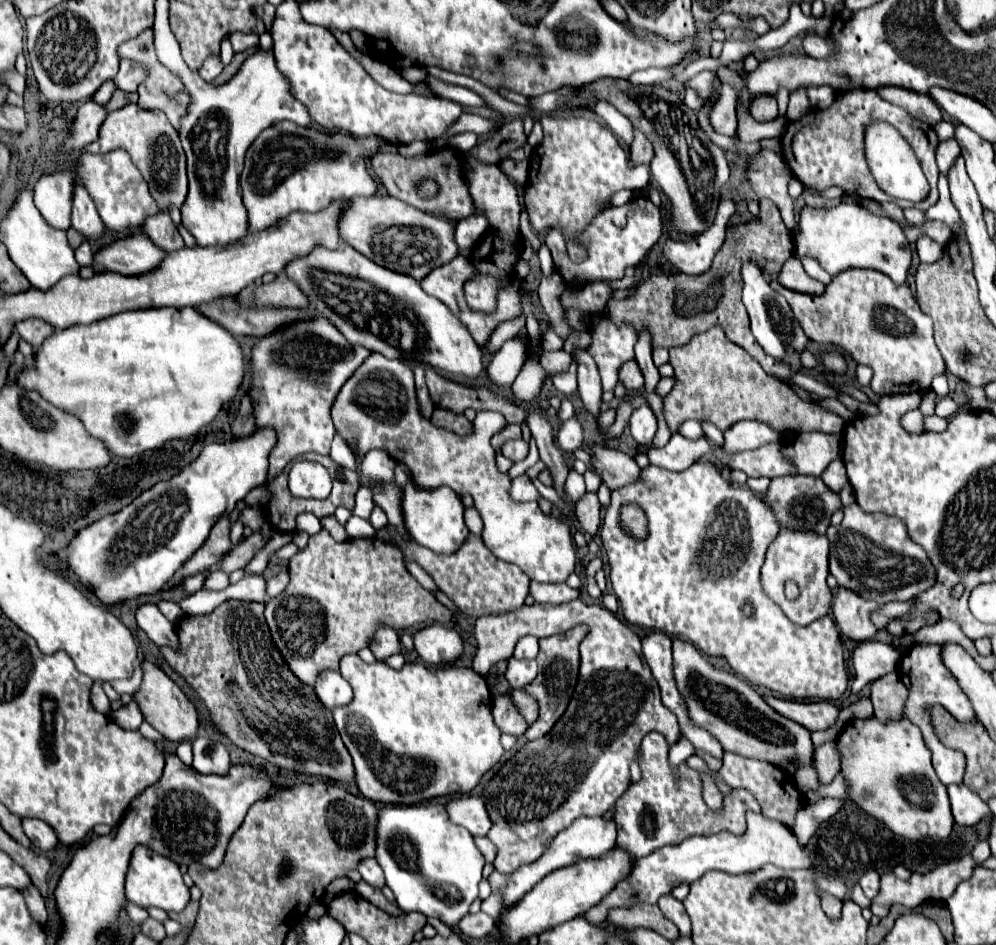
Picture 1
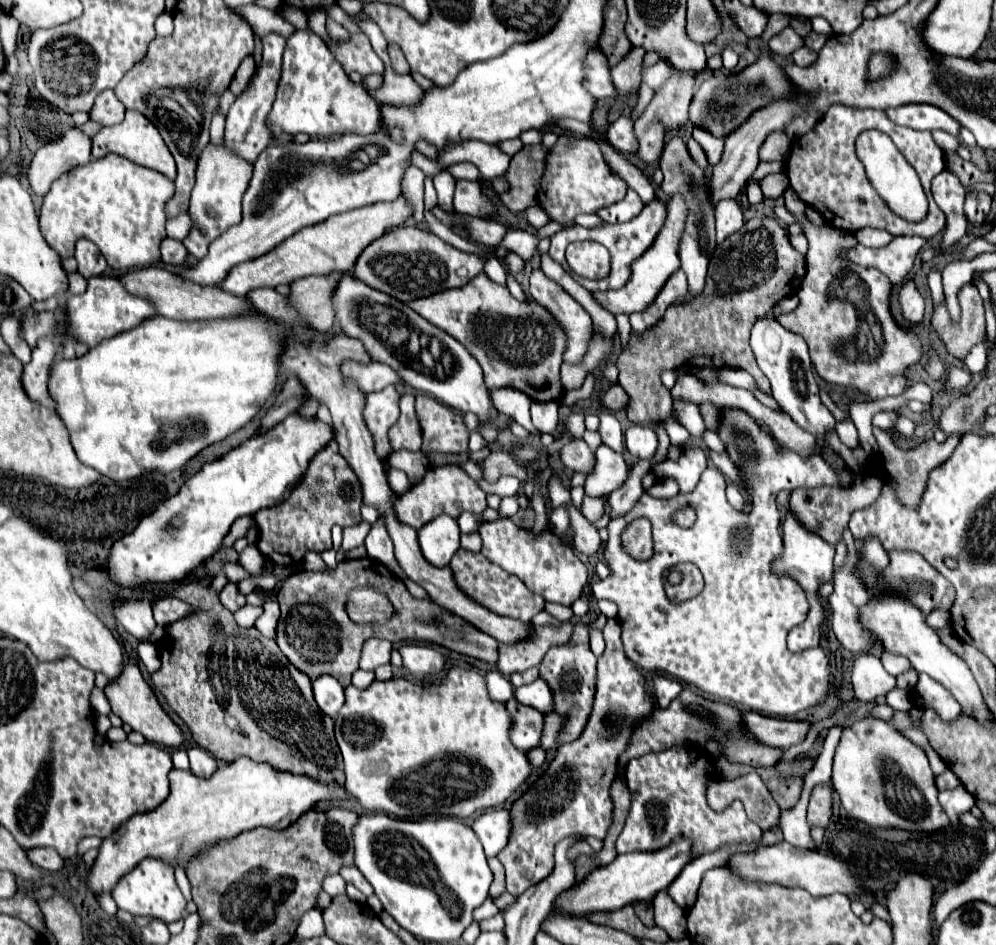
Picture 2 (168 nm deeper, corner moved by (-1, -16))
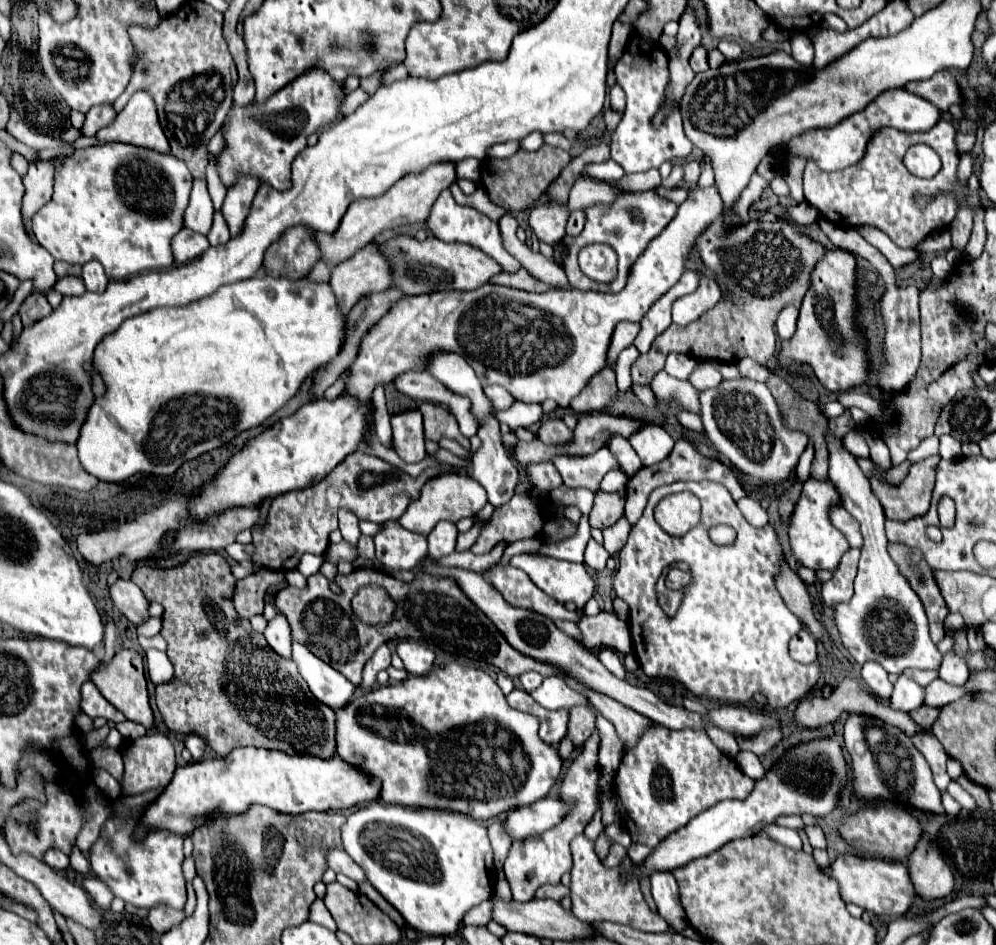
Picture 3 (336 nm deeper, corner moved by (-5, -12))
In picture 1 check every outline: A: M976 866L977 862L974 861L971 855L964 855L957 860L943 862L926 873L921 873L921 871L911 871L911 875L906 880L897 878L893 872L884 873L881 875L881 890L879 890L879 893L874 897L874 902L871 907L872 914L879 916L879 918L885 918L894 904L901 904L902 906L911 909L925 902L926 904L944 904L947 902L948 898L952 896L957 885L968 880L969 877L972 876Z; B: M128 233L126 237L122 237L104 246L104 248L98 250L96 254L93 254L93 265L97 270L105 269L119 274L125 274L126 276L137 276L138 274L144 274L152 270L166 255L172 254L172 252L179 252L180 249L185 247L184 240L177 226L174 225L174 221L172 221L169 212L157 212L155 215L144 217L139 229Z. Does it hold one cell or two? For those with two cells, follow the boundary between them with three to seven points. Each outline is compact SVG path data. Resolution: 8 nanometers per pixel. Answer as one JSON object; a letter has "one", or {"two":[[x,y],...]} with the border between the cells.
{"A":"one","B":{"two":[[138,229],[152,242],[166,254]]}}

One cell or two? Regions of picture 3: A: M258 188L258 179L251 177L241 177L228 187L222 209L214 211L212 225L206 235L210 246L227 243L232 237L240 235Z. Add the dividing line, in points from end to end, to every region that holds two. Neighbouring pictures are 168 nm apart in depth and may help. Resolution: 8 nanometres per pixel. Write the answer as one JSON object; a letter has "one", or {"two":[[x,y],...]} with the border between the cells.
{"A":{"two":[[222,209],[221,211],[231,237]]}}

